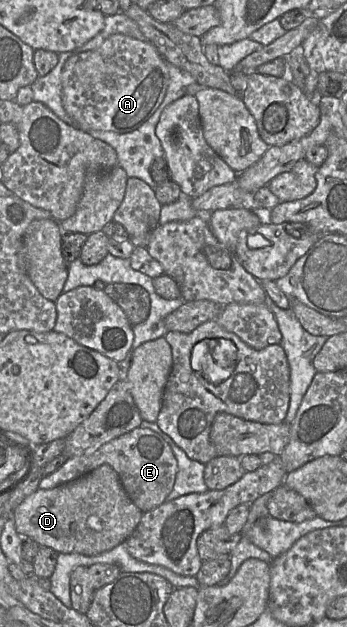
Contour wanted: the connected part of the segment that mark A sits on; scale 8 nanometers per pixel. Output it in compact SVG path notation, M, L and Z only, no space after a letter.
M113 34L97 49L70 57L64 64L61 84L63 108L78 124L78 129L84 132L102 130L124 134L146 123L160 106L169 85L169 69L152 43L123 34Z

